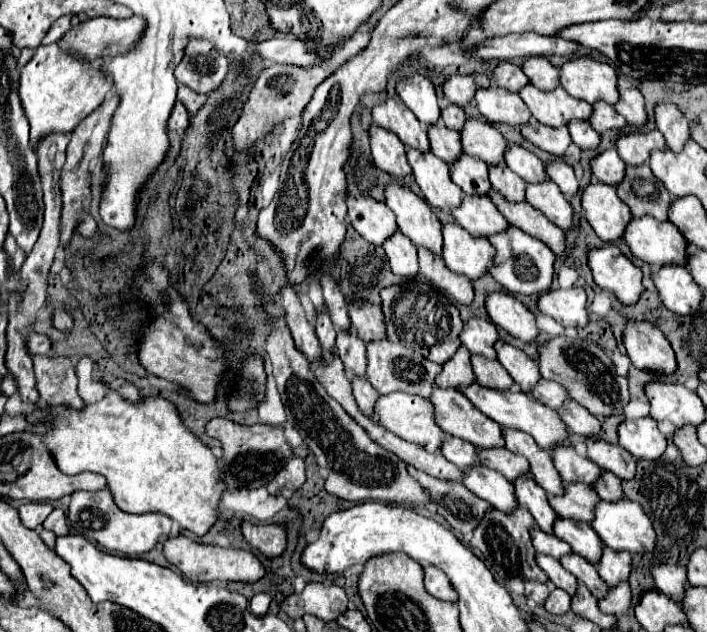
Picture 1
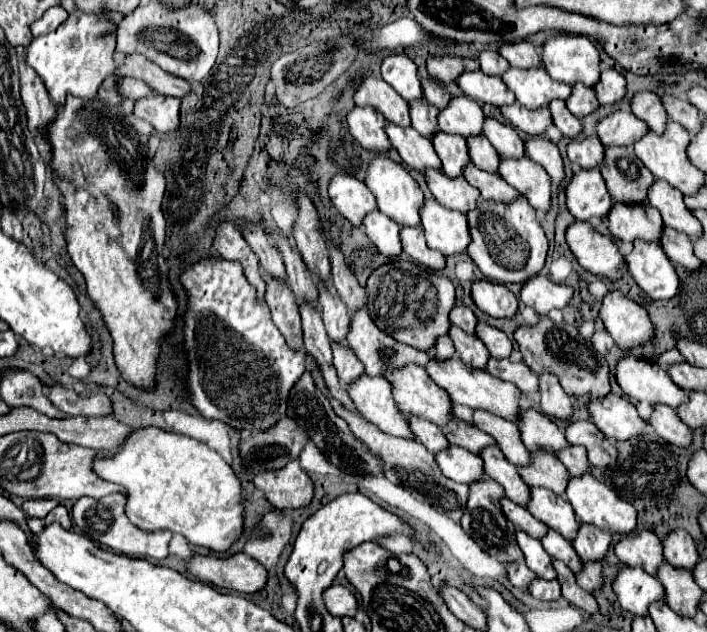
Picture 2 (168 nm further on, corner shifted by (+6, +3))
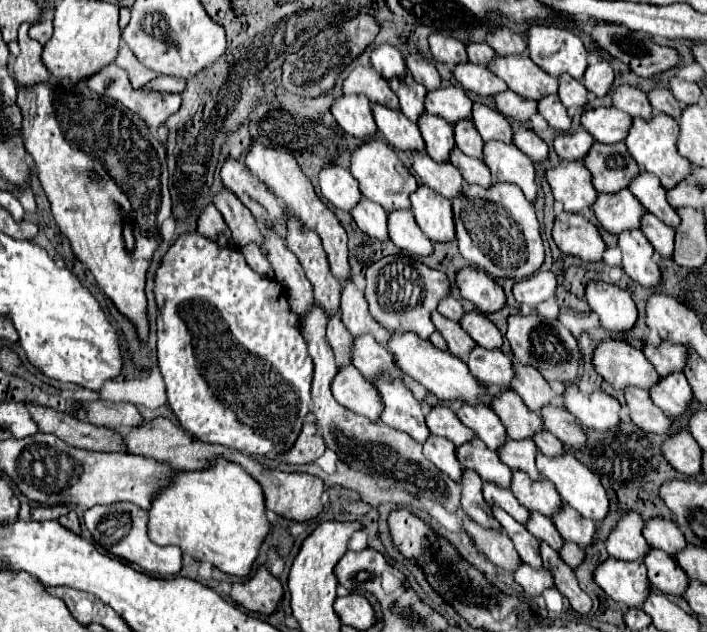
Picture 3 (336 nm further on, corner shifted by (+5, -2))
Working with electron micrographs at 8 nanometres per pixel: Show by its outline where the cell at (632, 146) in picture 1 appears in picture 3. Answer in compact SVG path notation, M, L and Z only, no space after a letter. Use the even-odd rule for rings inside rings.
M614 106L584 110L582 114L582 126L594 136L596 142L602 144L622 142L626 138L626 132L630 132L630 124L632 118Z

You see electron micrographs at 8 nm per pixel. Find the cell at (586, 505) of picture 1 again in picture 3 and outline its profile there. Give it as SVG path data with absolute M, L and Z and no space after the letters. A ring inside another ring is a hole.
M526 438L526 440L508 440L500 450L498 456L500 460L510 468L510 470L520 470L526 472L532 480L544 480L542 474L536 468L536 454L538 448L534 444L534 440Z

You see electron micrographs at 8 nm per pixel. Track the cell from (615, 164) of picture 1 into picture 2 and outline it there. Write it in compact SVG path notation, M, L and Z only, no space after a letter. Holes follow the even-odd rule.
M597 135L581 139L581 141L569 141L567 143L567 157L575 167L589 169L589 167L599 167L603 159L605 147L597 139Z

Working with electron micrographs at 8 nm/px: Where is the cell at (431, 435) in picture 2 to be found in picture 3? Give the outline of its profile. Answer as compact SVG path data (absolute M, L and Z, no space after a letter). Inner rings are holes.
M382 378L374 382L374 386L384 400L384 412L380 420L390 428L402 430L420 444L424 444L430 438L430 430L426 428L422 406L414 398L406 382L404 380L392 382L390 378Z

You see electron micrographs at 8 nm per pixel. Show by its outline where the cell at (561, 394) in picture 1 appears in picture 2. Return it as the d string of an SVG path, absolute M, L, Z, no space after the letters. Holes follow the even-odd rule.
M489 357L485 369L491 375L495 375L495 377L499 377L503 381L509 381L513 385L517 385L521 393L533 393L533 391L537 391L537 375L523 361L513 363L509 359Z

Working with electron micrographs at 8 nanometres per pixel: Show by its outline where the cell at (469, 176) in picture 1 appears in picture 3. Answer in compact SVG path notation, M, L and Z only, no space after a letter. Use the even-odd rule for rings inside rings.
M424 114L418 120L418 128L422 132L422 138L426 142L426 150L432 156L432 160L450 160L450 152L456 148L454 144L454 128L446 124L446 120L438 116Z

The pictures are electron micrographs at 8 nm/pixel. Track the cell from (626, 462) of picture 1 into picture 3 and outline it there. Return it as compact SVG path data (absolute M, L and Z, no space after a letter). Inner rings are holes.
M546 406L542 408L544 428L550 430L556 438L560 438L566 446L578 450L582 444L586 444L586 430L576 422L576 418L558 406Z

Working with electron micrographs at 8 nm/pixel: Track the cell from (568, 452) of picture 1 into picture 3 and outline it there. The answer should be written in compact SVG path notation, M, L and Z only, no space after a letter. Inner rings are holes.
M502 390L502 394L492 402L492 410L500 416L502 424L506 426L508 438L512 440L534 438L534 434L544 430L542 416L528 410L514 390Z

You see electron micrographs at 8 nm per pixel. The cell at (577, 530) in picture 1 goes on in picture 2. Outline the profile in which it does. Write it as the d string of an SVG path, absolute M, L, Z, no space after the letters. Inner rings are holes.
M531 487L531 499L527 503L527 509L547 527L553 527L555 531L565 535L569 541L577 533L577 517L573 515L569 501L559 493L553 493L543 487Z

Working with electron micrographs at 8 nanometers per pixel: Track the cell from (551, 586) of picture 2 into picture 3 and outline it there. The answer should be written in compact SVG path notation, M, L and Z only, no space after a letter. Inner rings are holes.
M522 564L516 572L514 572L514 580L524 588L524 592L528 592L530 596L540 596L544 590L554 586L552 574L546 568L534 570L528 568L526 564Z

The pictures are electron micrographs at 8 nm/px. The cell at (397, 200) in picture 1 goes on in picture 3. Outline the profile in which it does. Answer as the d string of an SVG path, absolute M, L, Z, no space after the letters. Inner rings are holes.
M372 138L372 140L364 142L358 150L354 150L350 172L360 182L362 196L380 204L386 212L396 212L396 210L402 210L402 208L410 208L410 194L416 192L418 182L408 172L408 168L400 162L396 150L392 146L388 146L386 142L382 142L378 138Z

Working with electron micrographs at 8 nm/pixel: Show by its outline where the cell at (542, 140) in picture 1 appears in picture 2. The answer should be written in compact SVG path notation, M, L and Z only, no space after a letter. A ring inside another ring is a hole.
M513 103L513 105L503 105L501 107L501 113L503 117L517 129L525 131L527 135L531 137L537 137L537 135L543 135L547 125L551 125L551 113L549 113L549 107L539 107L537 111L529 111L525 107L521 107L519 103Z

